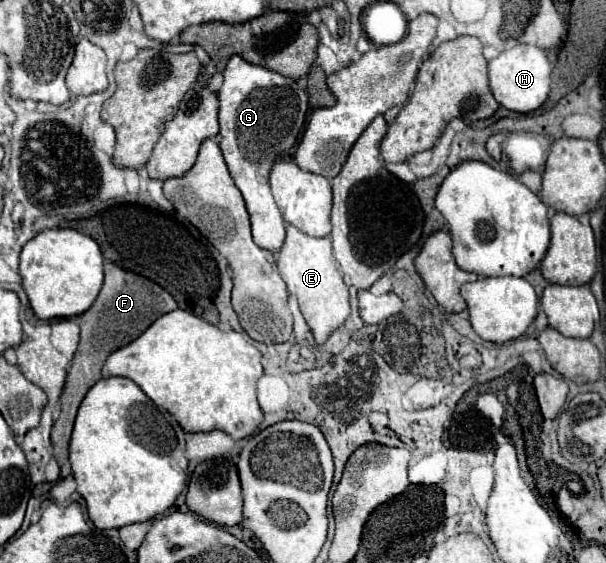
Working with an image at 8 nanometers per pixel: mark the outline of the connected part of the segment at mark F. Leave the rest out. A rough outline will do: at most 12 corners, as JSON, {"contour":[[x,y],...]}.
{"contour":[[104,263],[52,427],[62,477],[86,391],[106,357],[178,303],[146,277]]}

